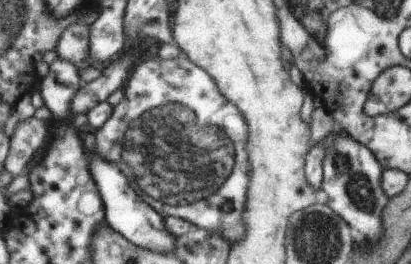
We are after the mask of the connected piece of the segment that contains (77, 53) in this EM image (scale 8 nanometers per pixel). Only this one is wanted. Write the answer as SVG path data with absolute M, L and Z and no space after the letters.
M74 21L72 25L68 25L68 29L62 33L61 42L55 48L57 57L76 65L86 61L90 55L89 35L90 27L80 21Z

